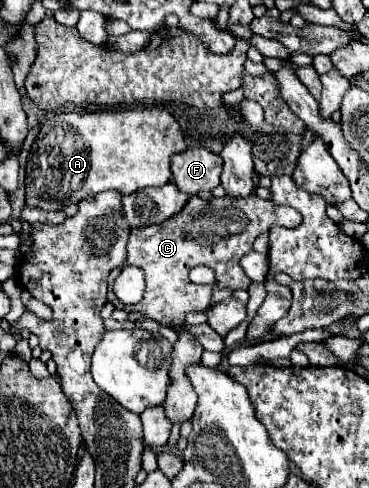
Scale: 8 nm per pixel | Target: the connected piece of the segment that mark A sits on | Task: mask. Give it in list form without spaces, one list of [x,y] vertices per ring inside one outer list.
[[[124,109],[124,111],[92,111],[92,113],[56,113],[42,123],[26,165],[26,203],[44,211],[60,211],[70,203],[78,203],[88,195],[116,189],[130,195],[144,187],[164,185],[170,181],[170,157],[188,145],[178,121],[166,109]]]

